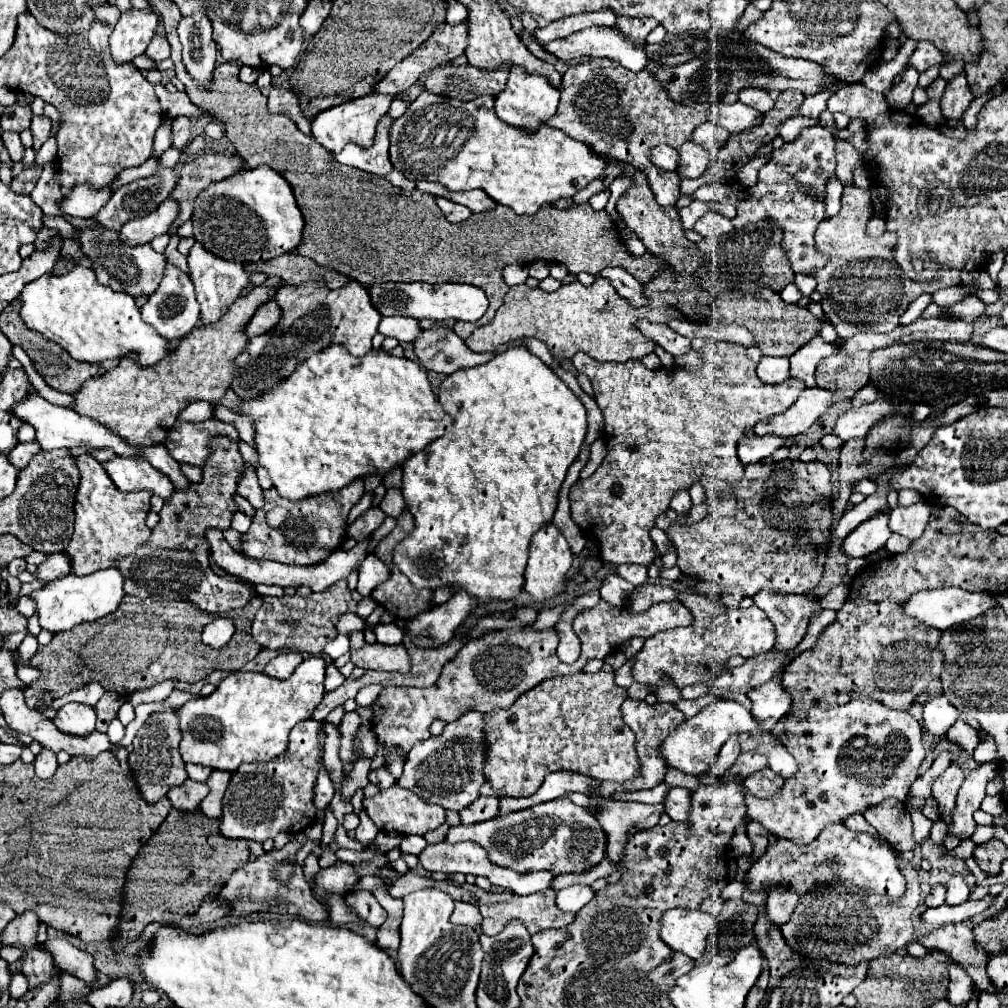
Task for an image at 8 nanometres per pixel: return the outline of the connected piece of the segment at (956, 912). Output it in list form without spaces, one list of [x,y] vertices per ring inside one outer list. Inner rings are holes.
[[[986,896],[982,900],[974,900],[974,902],[964,902],[960,906],[948,906],[948,904],[942,904],[938,908],[926,908],[920,916],[922,922],[928,922],[932,926],[944,926],[944,924],[954,924],[954,922],[962,922],[962,920],[968,920],[972,918],[974,914],[980,914],[984,912],[988,906],[992,906],[996,898],[992,896]]]

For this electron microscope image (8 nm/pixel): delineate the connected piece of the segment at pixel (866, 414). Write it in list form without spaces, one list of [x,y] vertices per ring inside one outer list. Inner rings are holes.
[[[878,398],[876,402],[856,410],[850,408],[838,418],[836,436],[840,436],[844,442],[850,438],[866,438],[872,426],[876,426],[880,420],[892,414],[894,414],[894,404],[890,404],[884,398]]]

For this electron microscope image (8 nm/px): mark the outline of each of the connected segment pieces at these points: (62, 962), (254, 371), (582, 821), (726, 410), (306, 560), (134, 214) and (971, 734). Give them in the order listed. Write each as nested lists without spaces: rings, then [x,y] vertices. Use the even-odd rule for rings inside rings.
[[[54,938],[46,942],[48,950],[52,952],[54,964],[58,968],[66,968],[66,972],[82,978],[84,982],[96,982],[96,968],[94,968],[94,958],[88,952],[82,952],[74,948],[68,940],[64,938]]]
[[[348,282],[346,288],[340,290],[328,290],[322,288],[322,284],[284,286],[276,292],[274,302],[282,312],[280,322],[264,336],[250,338],[242,356],[238,354],[234,360],[236,368],[230,388],[240,400],[258,398],[272,390],[286,380],[298,364],[332,344],[344,346],[352,356],[366,356],[372,350],[372,338],[382,318],[370,304],[366,286],[358,282]]]
[[[568,798],[550,800],[526,810],[496,816],[486,822],[448,828],[444,840],[448,844],[476,842],[486,848],[492,864],[512,868],[518,874],[538,870],[550,870],[554,876],[584,874],[600,864],[606,852],[606,832],[598,820],[586,808],[576,806]]]
[[[707,338],[701,350],[704,364],[697,370],[678,366],[648,370],[640,360],[628,360],[624,364],[598,362],[584,352],[574,354],[572,364],[578,372],[586,374],[594,388],[594,400],[604,414],[604,442],[608,456],[600,468],[586,480],[578,480],[570,488],[570,516],[584,532],[584,538],[598,544],[598,558],[606,564],[638,564],[650,566],[656,556],[650,530],[656,526],[656,518],[668,512],[672,496],[680,490],[688,490],[700,482],[700,476],[712,476],[728,484],[742,480],[744,466],[736,456],[736,446],[744,438],[746,430],[754,424],[784,412],[798,400],[806,384],[798,378],[788,378],[782,384],[764,384],[756,376],[756,362],[746,354],[746,348],[726,340]],[[726,346],[734,346],[734,356],[728,356]],[[612,486],[620,486],[622,494],[614,496]]]
[[[354,480],[354,484],[350,484],[350,488],[342,488],[336,494],[326,494],[320,498],[316,498],[316,496],[306,498],[300,504],[294,504],[294,502],[282,498],[274,488],[264,490],[266,504],[260,510],[256,510],[250,530],[242,536],[242,550],[250,558],[272,560],[272,562],[282,562],[282,564],[290,564],[290,566],[308,566],[318,560],[324,560],[346,538],[346,524],[344,524],[346,516],[348,516],[350,508],[362,498],[362,494],[364,494],[362,480]],[[274,506],[284,506],[290,510],[290,520],[284,522],[284,526],[280,530],[272,530],[264,518],[266,512]],[[292,520],[294,520],[294,524],[292,524]],[[286,526],[294,526],[294,528],[286,528]]]
[[[164,168],[164,170],[160,170],[160,172],[156,172],[156,174],[148,176],[148,178],[140,178],[140,180],[134,180],[134,182],[122,186],[122,188],[108,200],[108,204],[106,204],[98,214],[94,214],[92,218],[84,218],[84,220],[82,220],[82,218],[68,216],[68,214],[62,212],[60,206],[40,206],[40,208],[42,208],[44,216],[62,216],[62,218],[66,218],[74,228],[90,228],[90,230],[94,230],[94,228],[98,228],[98,226],[102,226],[102,228],[106,228],[106,230],[118,230],[118,228],[122,228],[122,224],[126,224],[126,220],[142,218],[142,216],[146,216],[150,210],[156,210],[156,208],[168,198],[168,194],[174,190],[174,186],[176,186],[176,174],[174,174],[174,170]]]
[[[958,720],[952,728],[950,728],[950,732],[948,732],[948,740],[950,742],[954,742],[954,744],[958,744],[958,748],[964,752],[964,756],[972,756],[974,754],[974,750],[976,750],[976,746],[978,746],[978,734],[976,734],[976,730],[974,728],[970,728],[966,722],[962,722],[962,720]]]

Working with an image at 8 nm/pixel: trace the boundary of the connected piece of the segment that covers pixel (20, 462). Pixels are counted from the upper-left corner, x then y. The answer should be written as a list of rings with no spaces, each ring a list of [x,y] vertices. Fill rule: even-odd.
[[[34,440],[34,442],[28,442],[28,444],[18,444],[18,446],[14,446],[10,452],[8,452],[8,460],[10,460],[10,464],[14,466],[14,468],[18,468],[18,470],[22,470],[22,468],[26,468],[26,464],[30,462],[30,456],[34,456],[34,452],[38,452],[40,448],[38,448],[38,442]]]

